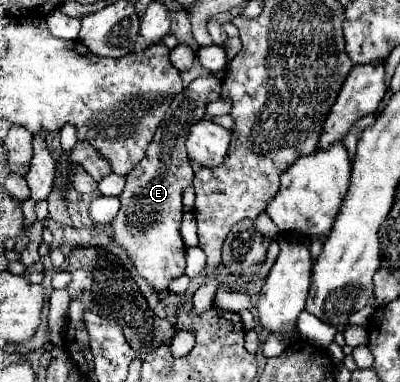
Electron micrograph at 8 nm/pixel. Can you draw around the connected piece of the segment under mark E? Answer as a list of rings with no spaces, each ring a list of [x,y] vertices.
[[[201,76],[171,102],[167,116],[159,124],[155,138],[147,148],[145,158],[127,174],[127,186],[119,196],[121,210],[111,222],[115,242],[125,248],[125,252],[135,262],[137,272],[155,290],[165,290],[171,280],[185,274],[185,244],[179,234],[183,216],[181,194],[183,188],[193,180],[193,168],[185,150],[185,138],[193,122],[201,122],[205,118],[207,104],[217,100],[219,94],[221,82],[217,82],[213,76]]]

